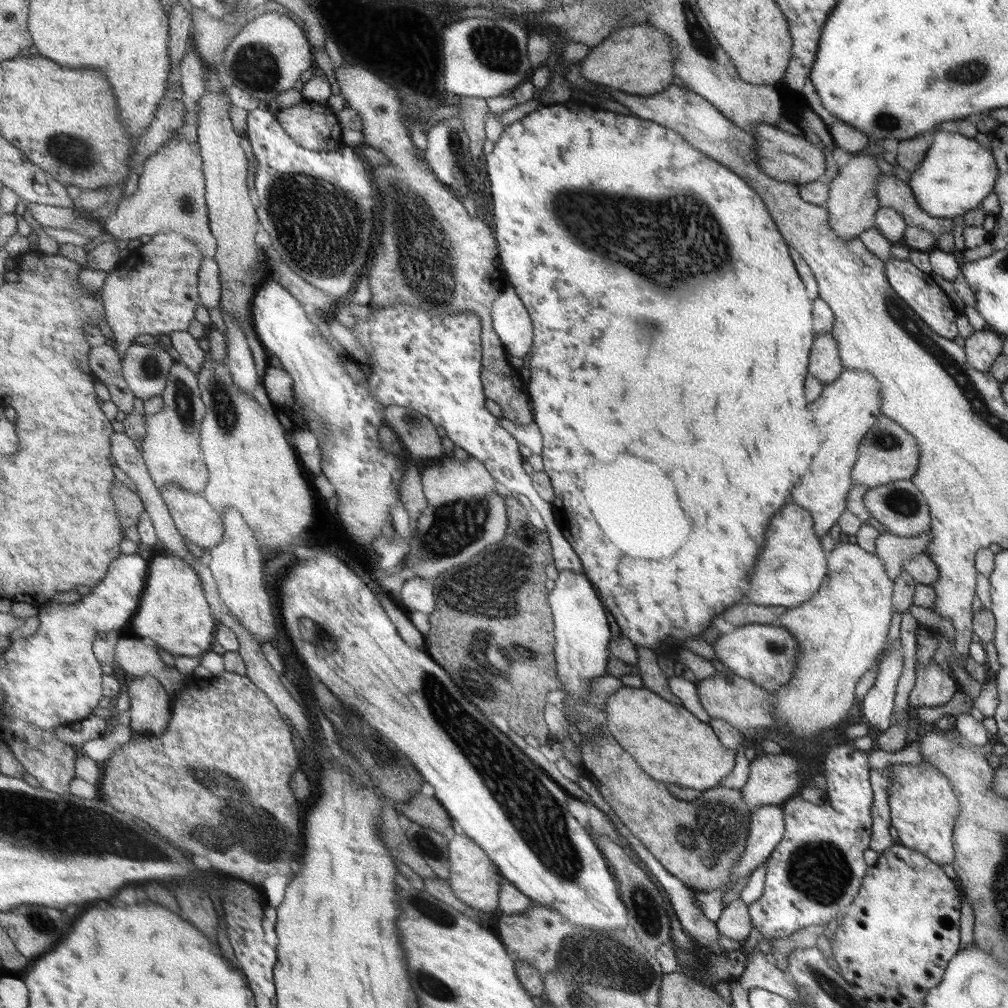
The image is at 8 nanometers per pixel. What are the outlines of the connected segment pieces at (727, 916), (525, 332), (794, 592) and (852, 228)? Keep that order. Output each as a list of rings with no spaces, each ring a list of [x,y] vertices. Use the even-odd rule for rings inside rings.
[[[740,899],[724,907],[720,918],[715,922],[719,934],[740,941],[740,943],[746,942],[753,932],[748,908],[749,906]]]
[[[508,281],[508,287],[500,291],[499,298],[495,300],[493,316],[495,331],[499,333],[500,340],[507,345],[509,355],[523,359],[532,348],[532,320],[518,294],[514,285]]]
[[[786,504],[768,528],[768,544],[760,551],[760,560],[748,582],[748,600],[758,606],[781,606],[791,609],[815,598],[827,580],[826,556],[815,530],[815,518],[806,508]]]
[[[860,153],[839,167],[838,175],[829,182],[827,210],[830,213],[831,227],[843,240],[852,240],[860,236],[862,231],[875,226],[875,216],[880,208],[880,200],[876,194],[876,179],[882,175],[876,157]]]

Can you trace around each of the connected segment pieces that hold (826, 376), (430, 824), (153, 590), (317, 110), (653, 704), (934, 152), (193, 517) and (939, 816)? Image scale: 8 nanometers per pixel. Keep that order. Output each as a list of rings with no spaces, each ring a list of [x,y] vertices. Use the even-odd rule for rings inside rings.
[[[830,332],[816,335],[810,361],[810,375],[823,386],[833,384],[840,377],[844,370],[842,359],[839,356],[838,343]]]
[[[416,793],[401,812],[411,821],[424,828],[432,828],[438,833],[444,833],[448,827],[455,826],[448,812],[435,796],[428,797]]]
[[[164,551],[153,554],[148,564],[148,574],[139,608],[129,627],[131,635],[137,639],[147,639],[160,645],[172,656],[200,657],[208,653],[214,634],[214,620],[210,616],[210,602],[207,600],[203,580],[192,564],[183,557]]]
[[[303,99],[289,108],[279,108],[276,117],[304,149],[328,152],[343,148],[343,129],[328,105]]]
[[[623,686],[606,698],[604,710],[606,730],[616,736],[616,740],[640,760],[640,768],[644,768],[648,776],[656,776],[656,780],[708,790],[720,784],[735,766],[737,750],[725,746],[709,723],[701,721],[683,705],[672,704],[645,687]]]
[[[938,132],[933,136],[934,144],[929,146],[925,159],[920,166],[911,173],[908,184],[912,192],[923,206],[924,212],[930,213],[934,217],[955,219],[967,214],[973,208],[979,207],[982,198],[988,198],[994,184],[999,180],[999,164],[986,148],[976,141],[975,138],[966,138],[958,132]]]
[[[165,485],[160,488],[160,492],[183,538],[198,545],[206,553],[222,542],[222,517],[202,494],[187,492],[177,485]]]
[[[923,757],[919,764],[891,764],[888,767],[892,769],[890,772],[892,782],[888,786],[891,827],[897,831],[900,843],[911,850],[922,852],[936,864],[950,867],[954,864],[956,856],[955,826],[959,820],[960,811],[963,810],[959,796],[955,792],[955,786],[948,780],[948,776],[944,776],[944,772],[938,772]]]

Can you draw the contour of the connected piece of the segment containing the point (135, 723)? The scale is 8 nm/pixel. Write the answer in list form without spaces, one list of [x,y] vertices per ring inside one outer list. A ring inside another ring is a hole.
[[[152,674],[132,680],[128,686],[132,730],[142,734],[164,735],[172,717],[172,704],[161,682]]]

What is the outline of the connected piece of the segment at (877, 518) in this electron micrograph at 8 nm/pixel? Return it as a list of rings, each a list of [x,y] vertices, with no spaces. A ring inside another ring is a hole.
[[[897,480],[895,483],[872,488],[865,497],[867,508],[871,510],[872,522],[883,532],[902,538],[930,532],[931,516],[927,500],[911,480]]]

